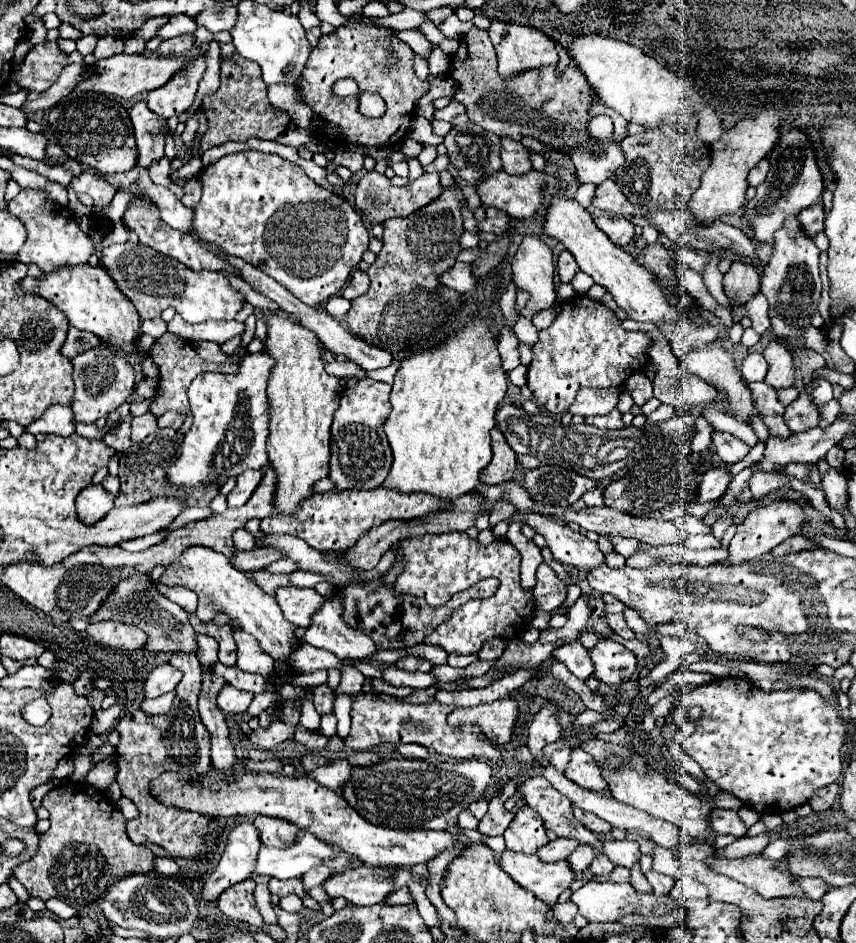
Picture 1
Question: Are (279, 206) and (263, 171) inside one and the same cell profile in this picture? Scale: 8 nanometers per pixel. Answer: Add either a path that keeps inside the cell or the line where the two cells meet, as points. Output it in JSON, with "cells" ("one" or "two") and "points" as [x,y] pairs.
{"cells":"one","points":[[279,203]]}

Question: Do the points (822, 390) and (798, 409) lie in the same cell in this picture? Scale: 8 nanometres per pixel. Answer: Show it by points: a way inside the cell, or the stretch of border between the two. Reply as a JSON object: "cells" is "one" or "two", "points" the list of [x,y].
{"cells":"two","points":[[811,384],[812,388],[810,389],[810,397],[812,403],[816,406],[816,409],[818,409],[818,411],[821,412]]}

